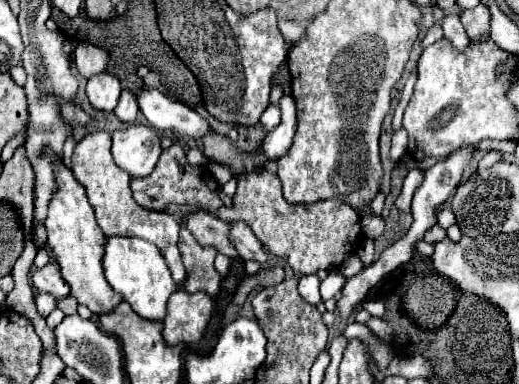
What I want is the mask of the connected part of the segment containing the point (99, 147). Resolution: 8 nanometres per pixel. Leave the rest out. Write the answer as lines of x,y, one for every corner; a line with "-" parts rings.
105,131
85,135
73,149
71,171
77,177
77,181
85,187
87,199
89,199
91,207
95,209
97,225
103,229
103,233
105,235
123,235
123,237
141,237
141,239
153,243
165,257
175,285
179,289
183,289
187,271
183,267
183,261
181,261
181,255
177,249
177,231
181,229
181,223
169,213
141,209
141,205
137,205
133,201
131,189
129,189
131,177
125,171
121,171
111,157
111,135

